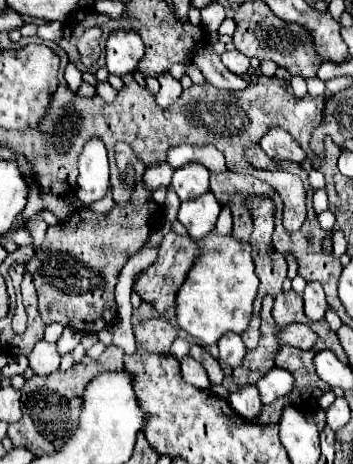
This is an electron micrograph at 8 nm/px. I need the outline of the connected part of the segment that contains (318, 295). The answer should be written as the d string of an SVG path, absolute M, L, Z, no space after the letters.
M308 282L306 290L304 290L304 312L306 312L306 316L310 320L322 320L326 308L328 308L328 304L326 304L324 290L322 290L320 282Z

